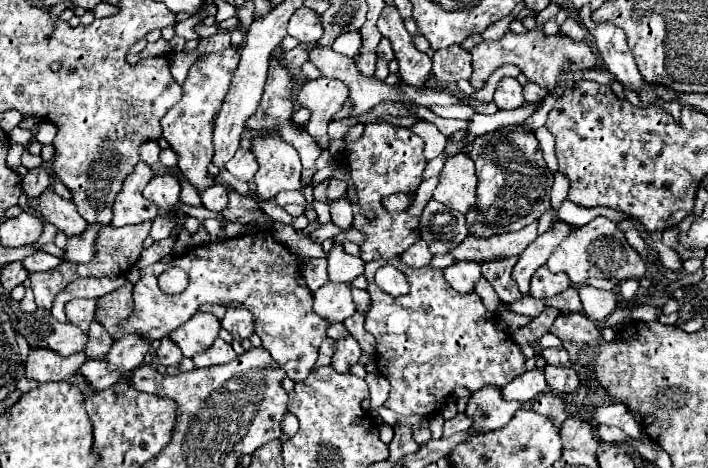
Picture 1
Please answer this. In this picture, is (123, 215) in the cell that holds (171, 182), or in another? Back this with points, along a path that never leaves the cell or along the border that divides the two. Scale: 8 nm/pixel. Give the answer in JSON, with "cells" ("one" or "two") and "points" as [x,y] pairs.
{"cells":"two","points":[[155,174],[155,177],[148,181],[142,193],[147,202],[152,202],[161,208],[162,214]]}

